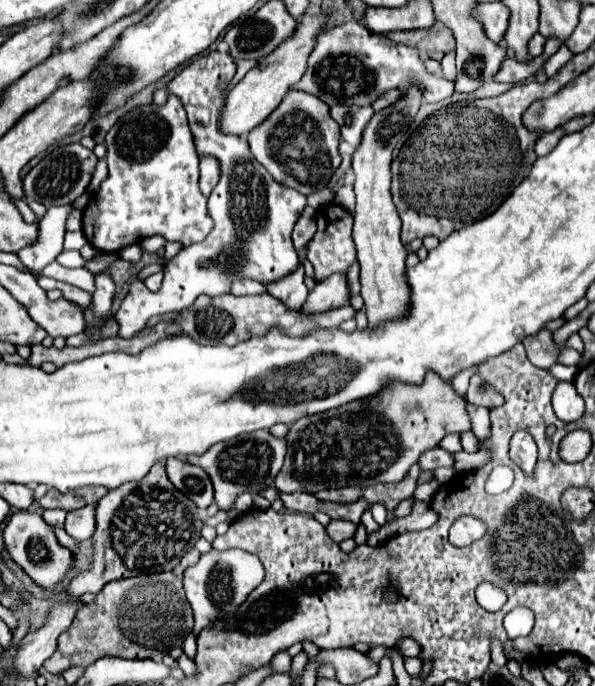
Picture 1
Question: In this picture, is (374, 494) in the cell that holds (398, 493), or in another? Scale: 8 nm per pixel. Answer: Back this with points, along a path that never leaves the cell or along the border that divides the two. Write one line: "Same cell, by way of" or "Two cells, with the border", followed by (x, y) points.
Same cell, by way of (386, 492)

